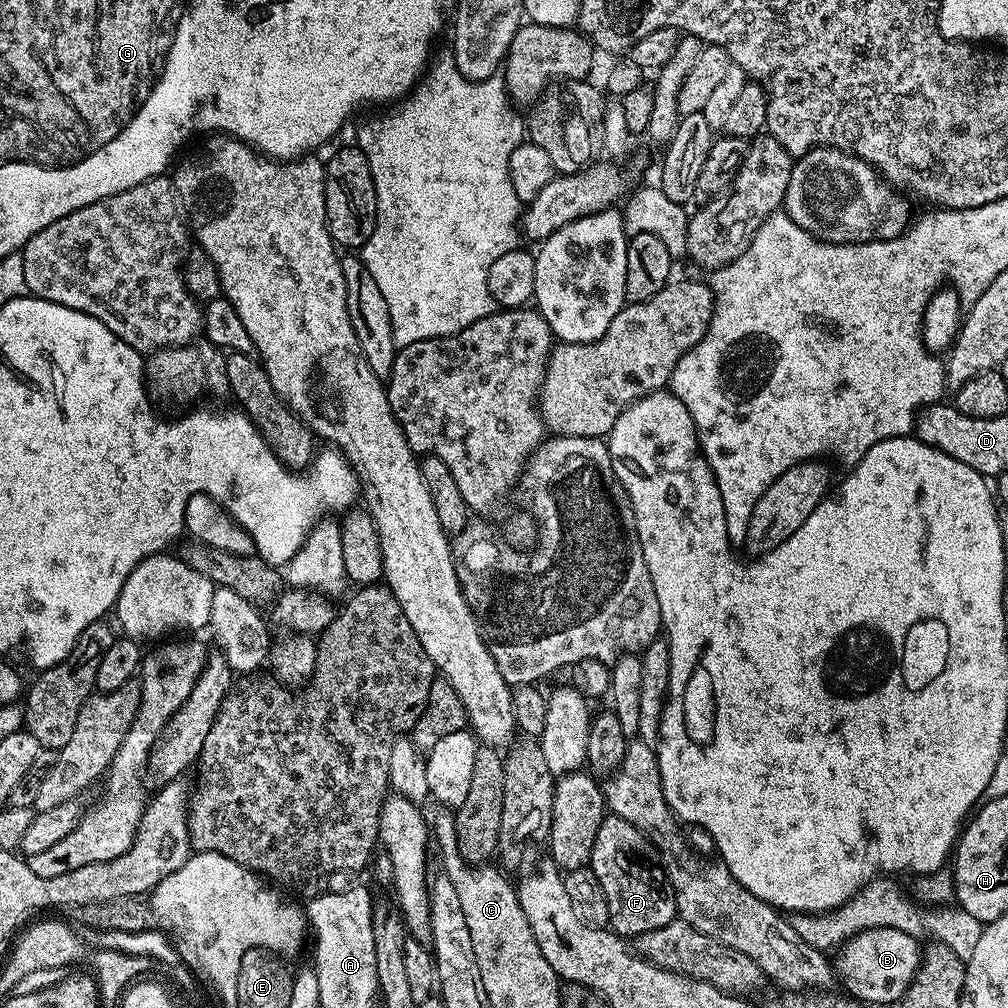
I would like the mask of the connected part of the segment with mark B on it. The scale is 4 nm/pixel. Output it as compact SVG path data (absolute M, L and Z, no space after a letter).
M875 928L859 932L841 944L834 956L834 972L843 991L861 1005L895 1005L906 994L910 982L916 979L922 959L922 944L910 934L893 928Z

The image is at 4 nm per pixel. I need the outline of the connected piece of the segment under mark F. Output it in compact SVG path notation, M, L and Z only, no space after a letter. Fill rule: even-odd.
M605 815L598 834L594 837L590 867L598 878L598 885L605 895L609 911L607 927L621 938L635 938L666 926L677 919L675 894L663 879L652 876L648 868L632 861L632 847L643 845L645 838L626 818ZM629 936L629 937L628 937Z

